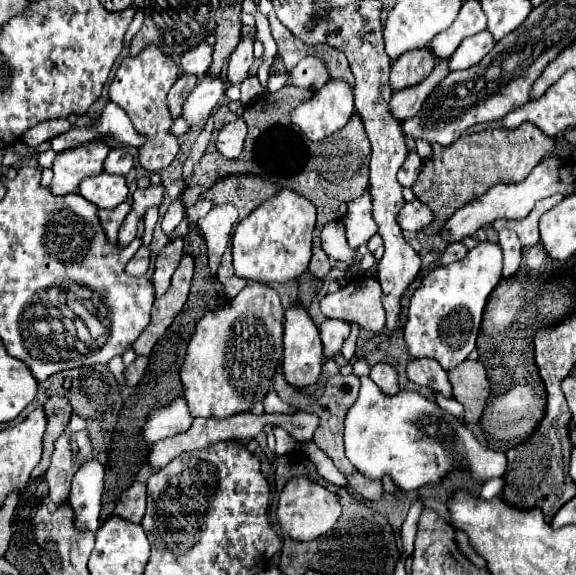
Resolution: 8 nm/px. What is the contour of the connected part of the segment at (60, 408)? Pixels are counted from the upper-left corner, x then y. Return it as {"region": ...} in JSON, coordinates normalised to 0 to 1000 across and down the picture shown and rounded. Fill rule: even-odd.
{"region":[[[89,689],[78,703],[78,720],[82,720],[82,748],[75,758],[75,797],[68,803],[68,810],[57,817],[57,831],[68,831],[82,821],[85,803],[89,803],[89,790],[95,783],[95,765],[109,755],[113,741],[120,737],[123,727],[123,703],[106,692],[106,689]]]}

